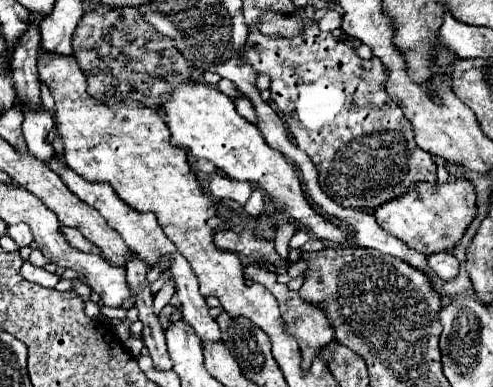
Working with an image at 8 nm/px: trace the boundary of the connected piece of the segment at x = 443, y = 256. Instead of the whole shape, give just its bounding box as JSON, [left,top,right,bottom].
[427,251,459,281]

